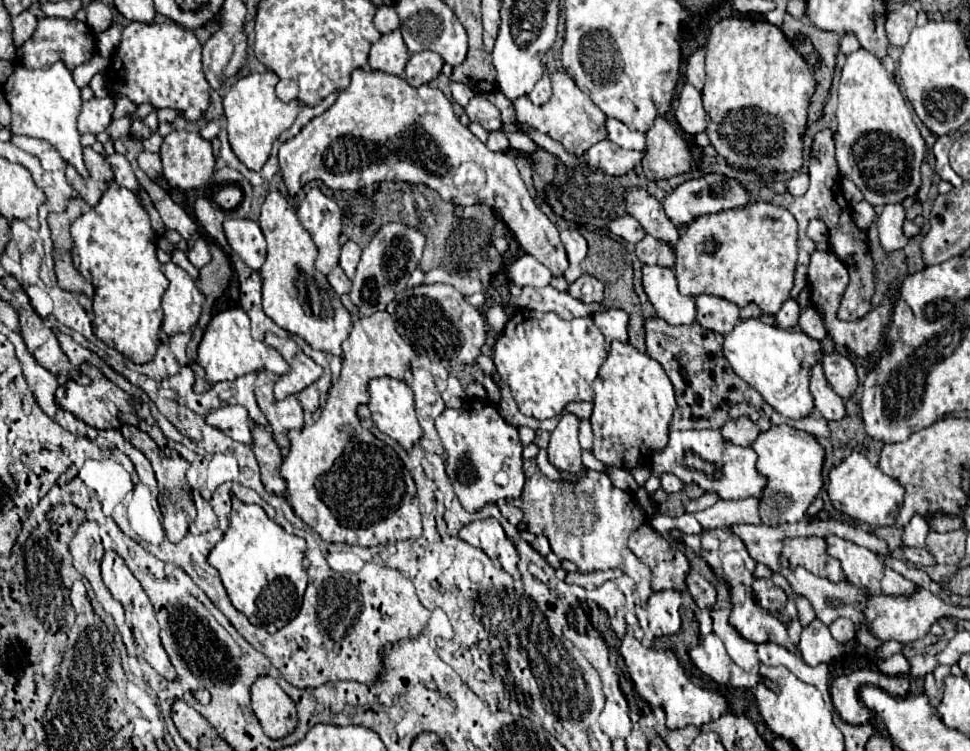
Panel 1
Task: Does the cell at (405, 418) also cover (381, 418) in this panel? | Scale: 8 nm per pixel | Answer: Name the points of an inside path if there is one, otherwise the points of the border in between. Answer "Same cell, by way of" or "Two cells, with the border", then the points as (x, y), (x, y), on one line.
Same cell, by way of (393, 421)

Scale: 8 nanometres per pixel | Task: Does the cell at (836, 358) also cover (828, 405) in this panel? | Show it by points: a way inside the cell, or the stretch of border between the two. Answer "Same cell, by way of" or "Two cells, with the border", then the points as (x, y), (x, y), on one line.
Two cells, with the border (820, 362), (825, 379), (829, 382), (831, 389), (845, 401)

